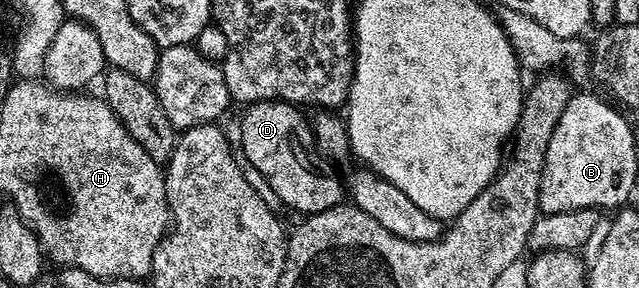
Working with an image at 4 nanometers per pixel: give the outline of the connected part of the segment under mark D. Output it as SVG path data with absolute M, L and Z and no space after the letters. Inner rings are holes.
M276 100L253 102L246 107L239 122L239 142L243 145L242 157L247 166L257 168L261 176L277 192L289 211L300 210L300 215L320 214L340 205L345 198L345 186L330 170L328 159L313 145L313 130L303 119L298 105Z

